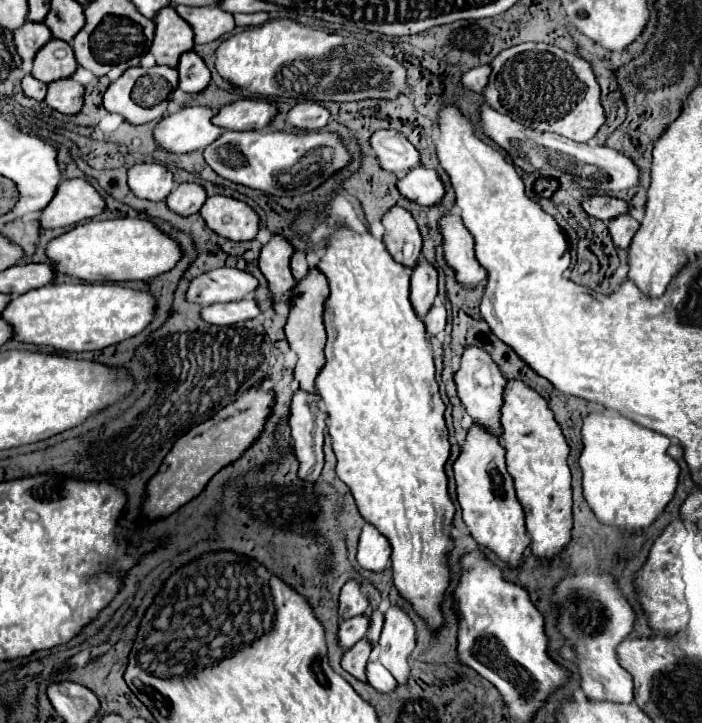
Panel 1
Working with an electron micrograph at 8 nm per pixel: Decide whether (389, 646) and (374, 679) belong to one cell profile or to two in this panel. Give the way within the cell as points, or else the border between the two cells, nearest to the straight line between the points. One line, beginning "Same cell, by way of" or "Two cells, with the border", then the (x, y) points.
Two cells, with the border (375, 658), (384, 664), (384, 667), (392, 673), (399, 684)

